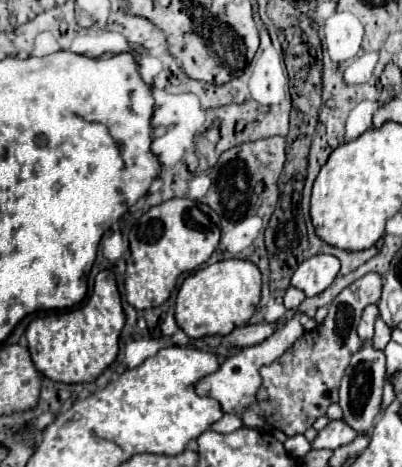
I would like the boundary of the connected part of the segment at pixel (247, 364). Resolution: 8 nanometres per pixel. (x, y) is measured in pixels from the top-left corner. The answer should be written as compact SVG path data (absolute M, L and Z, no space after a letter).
M295 312L293 318L287 320L281 328L277 328L267 340L263 340L261 344L255 344L255 346L247 346L241 352L237 352L235 356L227 358L215 374L209 374L209 376L205 376L203 380L197 382L197 386L195 386L197 388L197 394L199 396L211 396L211 398L215 398L221 404L223 412L241 416L243 414L243 408L247 408L247 406L251 406L255 402L255 394L257 394L257 390L261 386L259 368L263 364L271 364L279 356L283 356L283 352L289 346L293 346L293 342L305 332L305 328L301 324L301 316L303 316L303 312Z

